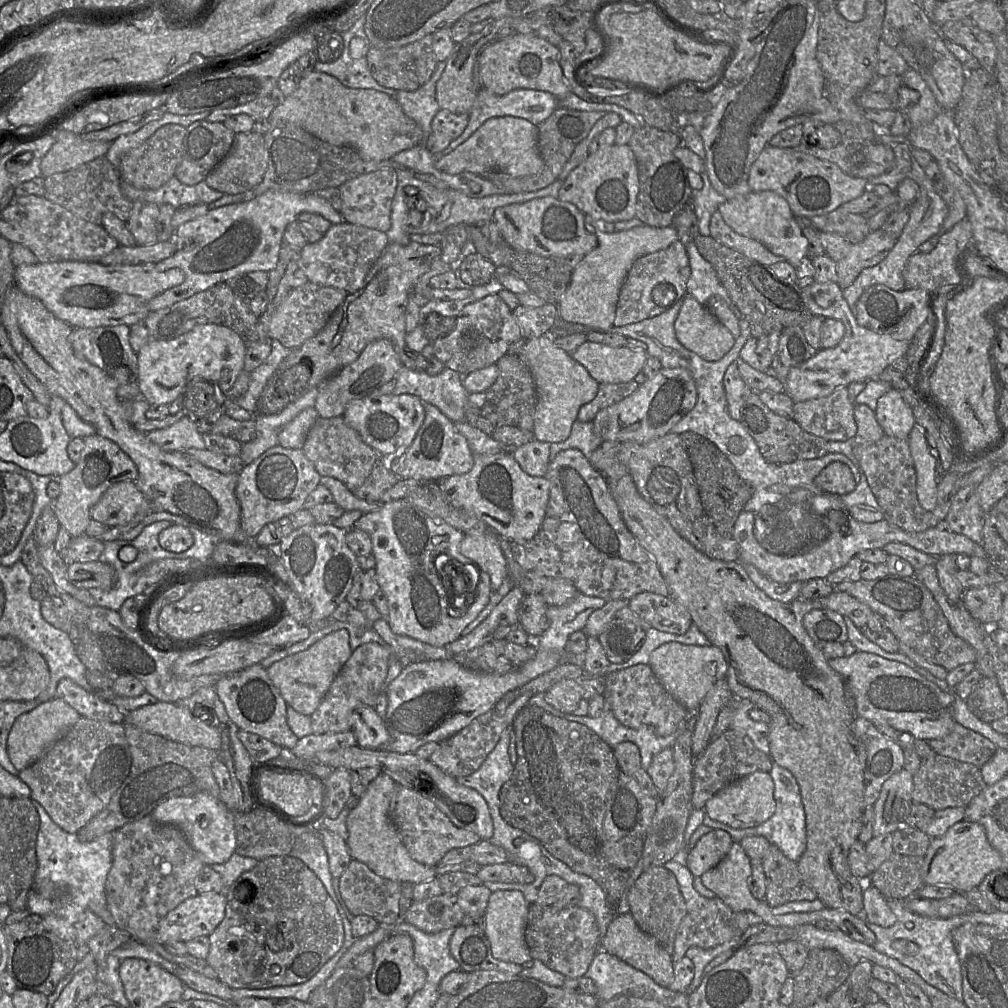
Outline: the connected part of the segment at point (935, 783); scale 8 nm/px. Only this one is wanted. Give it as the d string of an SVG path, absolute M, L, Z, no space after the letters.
M940 754L921 760L919 769L913 775L913 783L912 801L925 804L935 811L952 807L966 807L987 787L981 774L981 768Z

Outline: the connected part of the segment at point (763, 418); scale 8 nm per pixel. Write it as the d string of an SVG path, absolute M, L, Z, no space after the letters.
M752 392L746 399L740 422L752 436L762 457L768 463L789 464L797 460L821 458L827 454L827 440L806 432L794 419L782 417L771 411L760 400L758 393Z

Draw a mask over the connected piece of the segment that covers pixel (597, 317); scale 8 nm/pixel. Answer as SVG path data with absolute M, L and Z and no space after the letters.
M646 224L629 230L604 233L596 231L597 247L586 254L572 271L571 283L558 304L559 319L565 324L580 324L589 330L607 332L613 327L616 305L621 287L633 262L644 255L664 250L678 240L678 233L673 225L669 227L652 227Z

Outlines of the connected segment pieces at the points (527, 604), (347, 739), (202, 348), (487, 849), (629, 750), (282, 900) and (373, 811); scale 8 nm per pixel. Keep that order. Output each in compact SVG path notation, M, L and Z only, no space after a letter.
M526 594L519 607L518 626L529 636L540 636L548 627L548 606L540 594Z
M354 733L310 734L299 738L297 744L289 751L300 759L312 759L320 751L336 750L357 745Z
M200 324L171 340L155 341L144 345L137 353L138 384L141 396L150 405L169 405L186 392L188 383L195 377L216 383L226 394L243 370L246 355L246 340L228 327L216 324Z
M480 840L476 844L448 851L437 866L463 861L472 861L483 867L506 863L509 861L509 857L503 848L493 845L489 840Z
M622 742L612 749L620 771L633 777L650 796L658 798L660 794L656 786L641 766L638 747L631 742Z
M285 855L271 856L258 862L251 870L242 873L229 887L224 889L226 898L225 916L222 922L208 936L209 953L207 963L214 969L217 979L232 989L267 989L278 986L292 986L310 980L342 947L344 927L333 899L327 893L321 880L300 859Z
M380 773L368 785L359 797L358 805L347 816L348 839L346 843L351 858L366 864L377 875L399 883L409 882L415 885L432 880L437 874L435 867L421 864L410 856L390 819L390 802L397 785L392 778L383 773Z

